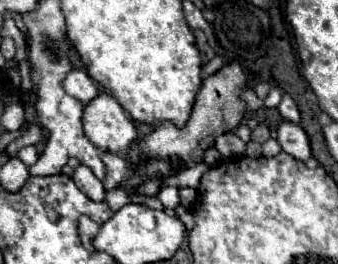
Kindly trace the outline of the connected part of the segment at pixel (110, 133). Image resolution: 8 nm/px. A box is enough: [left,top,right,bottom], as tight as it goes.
[83,92,137,156]

